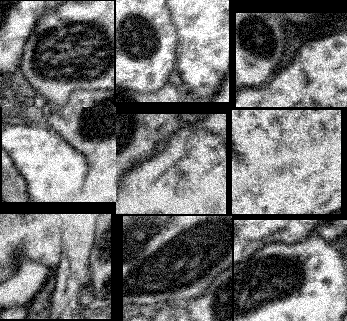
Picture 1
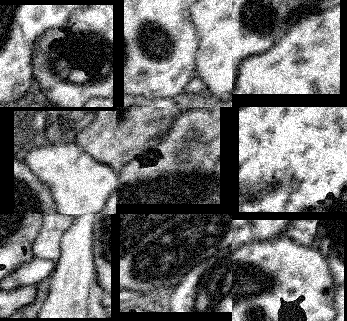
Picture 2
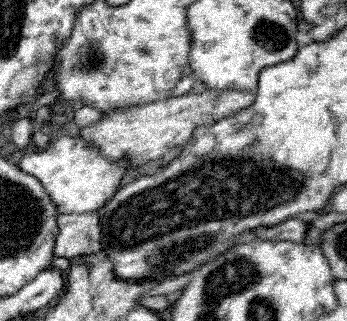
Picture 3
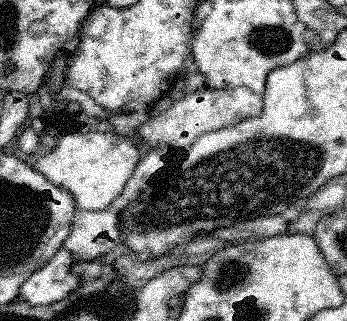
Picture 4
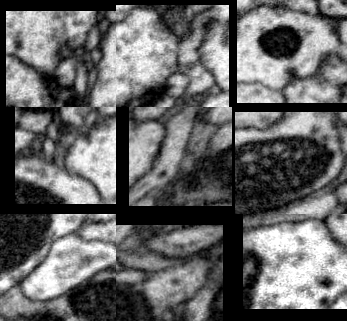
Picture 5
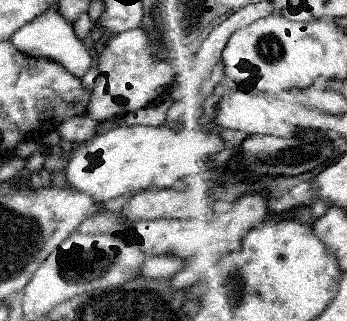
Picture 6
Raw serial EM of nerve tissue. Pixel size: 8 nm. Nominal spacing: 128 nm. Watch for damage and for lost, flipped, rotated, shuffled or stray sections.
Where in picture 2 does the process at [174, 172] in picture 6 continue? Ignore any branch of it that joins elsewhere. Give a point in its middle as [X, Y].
[80, 187]

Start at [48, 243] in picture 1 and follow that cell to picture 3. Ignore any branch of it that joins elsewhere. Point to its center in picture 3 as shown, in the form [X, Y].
[80, 236]

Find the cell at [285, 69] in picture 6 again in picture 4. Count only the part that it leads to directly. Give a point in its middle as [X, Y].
[237, 42]

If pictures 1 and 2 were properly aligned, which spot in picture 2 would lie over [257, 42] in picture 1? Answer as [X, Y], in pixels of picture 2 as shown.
[254, 16]

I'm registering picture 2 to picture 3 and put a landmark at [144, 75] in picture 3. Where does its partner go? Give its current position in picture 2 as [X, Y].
[153, 75]

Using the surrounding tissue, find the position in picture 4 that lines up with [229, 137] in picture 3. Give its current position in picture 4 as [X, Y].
[228, 140]

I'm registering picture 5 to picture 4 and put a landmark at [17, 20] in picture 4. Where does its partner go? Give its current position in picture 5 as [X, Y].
[28, 33]

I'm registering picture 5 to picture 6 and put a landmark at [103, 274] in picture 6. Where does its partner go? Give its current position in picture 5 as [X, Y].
[106, 264]

